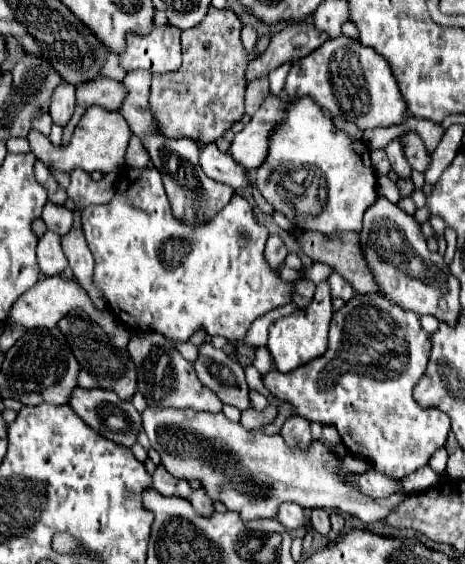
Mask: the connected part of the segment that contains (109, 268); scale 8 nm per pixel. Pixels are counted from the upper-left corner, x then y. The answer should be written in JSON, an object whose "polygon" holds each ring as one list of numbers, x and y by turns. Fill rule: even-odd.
{"polygon":[[129,169,119,177,115,197,107,205,85,207,81,221,91,253,95,249,93,281,107,297,113,315,129,329,155,331,171,341,187,341,197,329,203,329,209,335,221,335,229,343,235,343,239,363,249,367,257,351,257,347,245,345,251,323,271,309,291,303,295,283,283,281,279,273,267,265,263,255,267,227,255,219,253,207,239,193,209,221,185,225,171,213,161,173,155,169]]}

